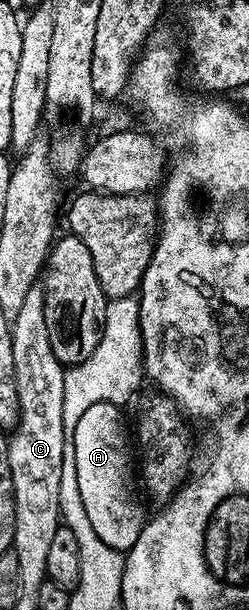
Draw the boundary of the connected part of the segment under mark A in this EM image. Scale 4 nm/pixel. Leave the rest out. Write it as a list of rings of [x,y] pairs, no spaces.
[[[99,402],[79,418],[79,426],[75,426],[75,474],[79,474],[79,494],[95,534],[99,534],[107,546],[125,554],[135,546],[147,523],[147,515],[133,489],[135,456],[129,453],[131,436],[125,433],[121,412],[118,405]]]

